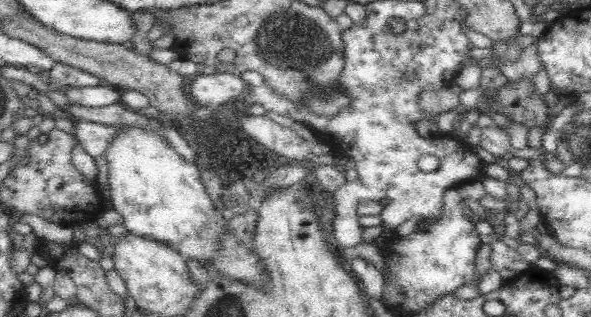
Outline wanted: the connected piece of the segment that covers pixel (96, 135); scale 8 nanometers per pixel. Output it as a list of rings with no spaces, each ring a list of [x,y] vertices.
[[[92,121],[73,122],[77,139],[84,151],[92,158],[102,156],[109,148],[110,140],[117,134],[112,125],[102,125]]]

